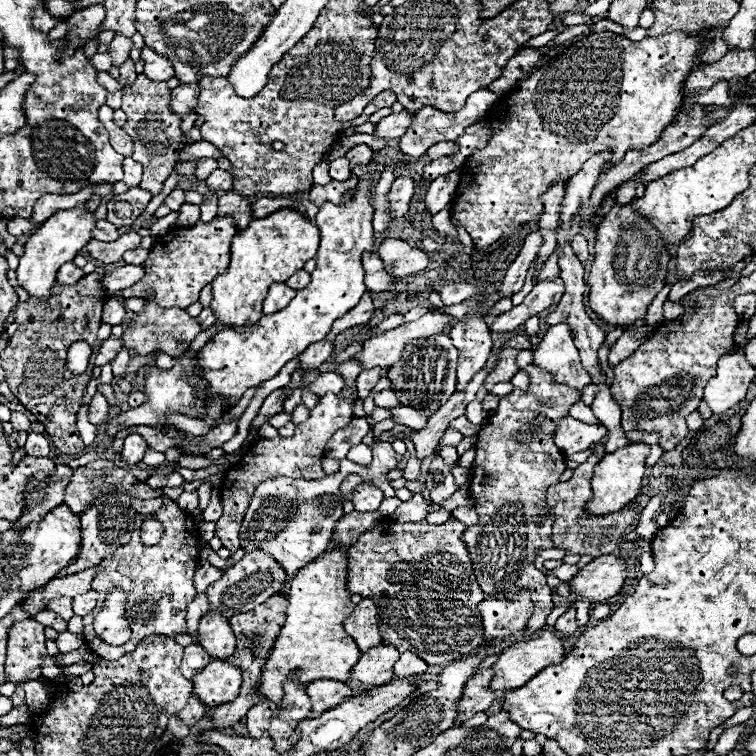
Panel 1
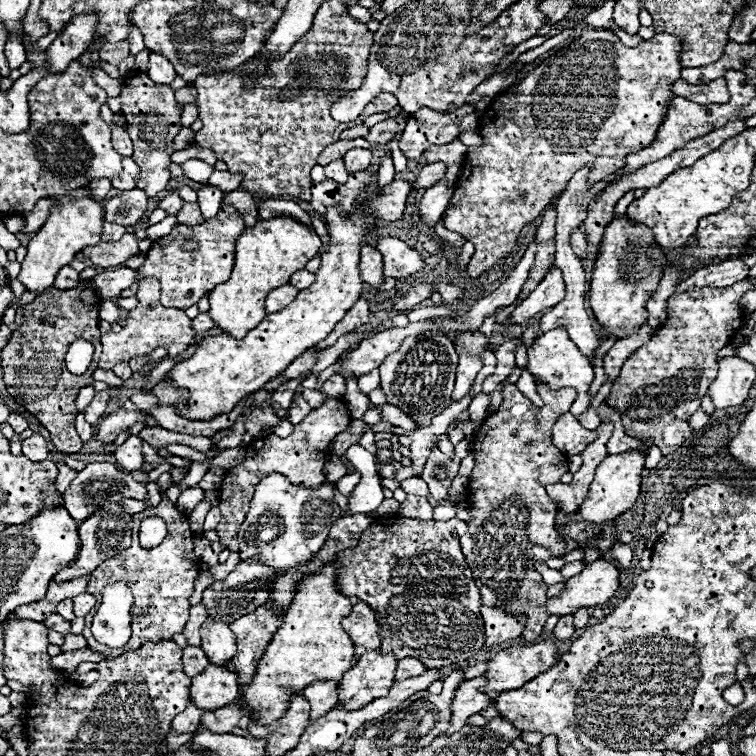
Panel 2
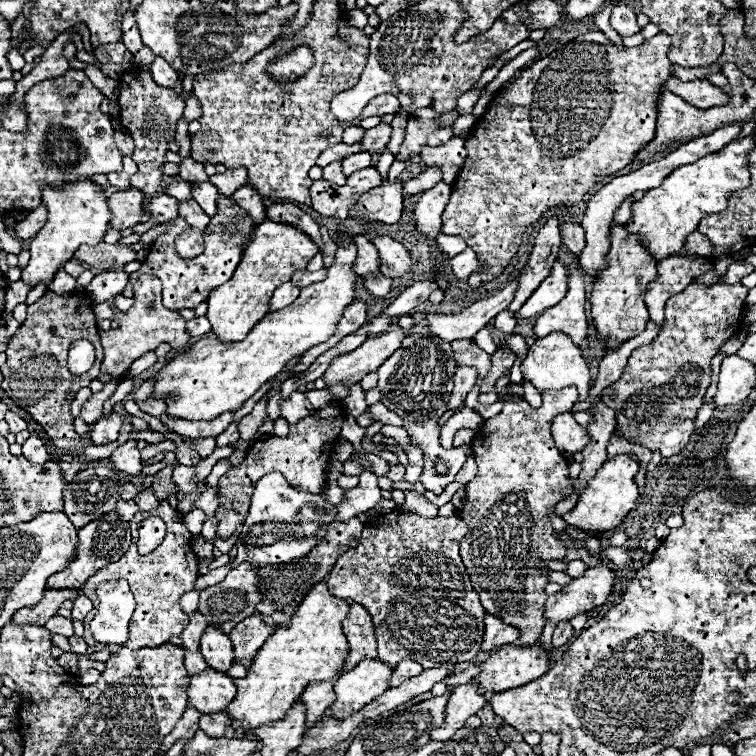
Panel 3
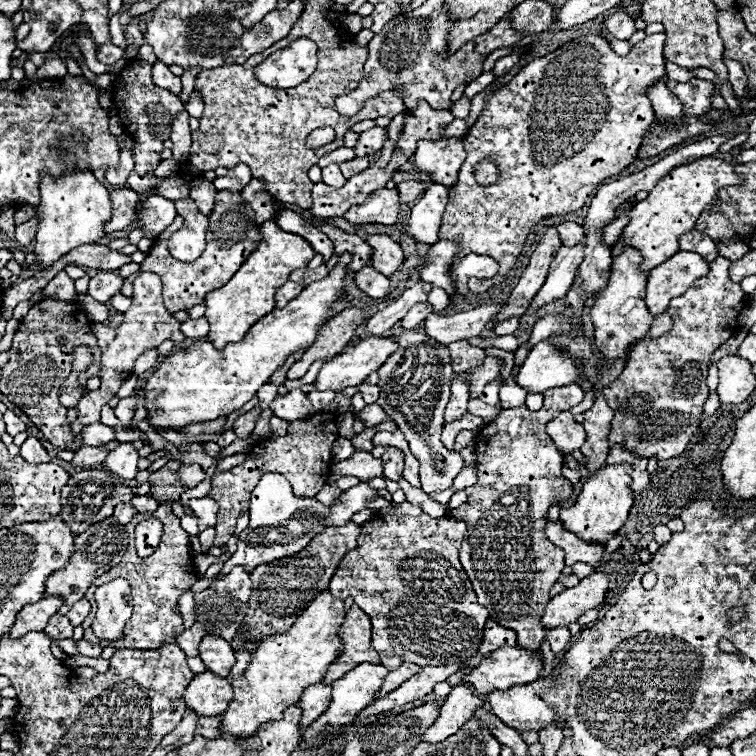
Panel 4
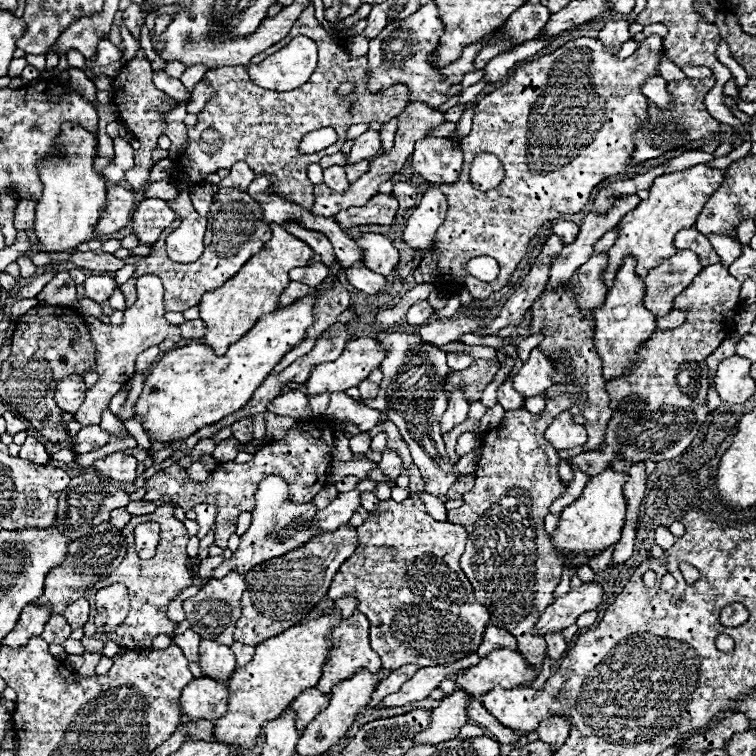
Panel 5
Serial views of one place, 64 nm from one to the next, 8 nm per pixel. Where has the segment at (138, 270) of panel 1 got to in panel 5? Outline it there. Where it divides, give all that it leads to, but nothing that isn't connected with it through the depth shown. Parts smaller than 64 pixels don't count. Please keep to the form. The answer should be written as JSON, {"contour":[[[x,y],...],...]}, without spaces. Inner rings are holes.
{"contour":[[[104,274],[104,276],[90,276],[84,282],[84,298],[90,298],[94,302],[104,302],[104,300],[108,300],[108,296],[112,294],[112,290],[116,286],[118,284],[108,274]]]}

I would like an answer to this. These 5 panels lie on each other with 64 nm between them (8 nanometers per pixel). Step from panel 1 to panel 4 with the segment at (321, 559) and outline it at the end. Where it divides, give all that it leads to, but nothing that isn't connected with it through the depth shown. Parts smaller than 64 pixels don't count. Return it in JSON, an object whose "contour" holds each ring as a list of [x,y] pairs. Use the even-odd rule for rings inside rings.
{"contour":[[[322,592],[304,610],[304,614],[296,618],[294,626],[288,632],[264,638],[258,644],[254,658],[244,674],[232,678],[234,698],[228,712],[222,716],[220,732],[232,734],[234,738],[250,738],[262,724],[280,720],[284,708],[294,706],[300,700],[304,688],[322,682],[328,666],[340,654],[340,638],[336,632],[344,616],[346,614],[342,600],[332,598],[330,592]]]}

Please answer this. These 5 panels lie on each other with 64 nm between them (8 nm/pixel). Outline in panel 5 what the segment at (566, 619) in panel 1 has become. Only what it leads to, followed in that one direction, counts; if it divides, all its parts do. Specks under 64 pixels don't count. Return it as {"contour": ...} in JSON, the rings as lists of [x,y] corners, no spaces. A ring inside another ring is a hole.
{"contour":[[[554,632],[554,634],[546,634],[544,636],[546,638],[546,646],[548,646],[548,656],[550,656],[550,664],[554,666],[558,660],[560,660],[560,656],[566,652],[566,642],[564,642],[564,638],[562,638],[562,634],[560,632]]]}

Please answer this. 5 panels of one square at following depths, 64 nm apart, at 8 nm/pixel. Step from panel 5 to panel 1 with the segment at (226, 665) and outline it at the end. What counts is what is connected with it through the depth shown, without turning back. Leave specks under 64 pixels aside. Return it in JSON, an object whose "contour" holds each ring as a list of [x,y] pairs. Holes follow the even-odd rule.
{"contour":[[[214,610],[202,616],[198,634],[200,634],[200,646],[216,660],[226,660],[236,650],[236,638],[228,620]]]}

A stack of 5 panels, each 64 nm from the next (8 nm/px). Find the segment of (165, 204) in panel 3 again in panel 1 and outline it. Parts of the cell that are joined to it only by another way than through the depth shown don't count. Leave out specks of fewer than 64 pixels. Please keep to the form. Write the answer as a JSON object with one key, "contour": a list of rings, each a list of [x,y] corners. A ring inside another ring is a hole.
{"contour":[[[176,188],[176,190],[172,190],[172,192],[166,196],[164,204],[166,204],[166,206],[172,210],[172,212],[180,210],[180,206],[184,204],[184,190],[182,190],[182,188]]]}

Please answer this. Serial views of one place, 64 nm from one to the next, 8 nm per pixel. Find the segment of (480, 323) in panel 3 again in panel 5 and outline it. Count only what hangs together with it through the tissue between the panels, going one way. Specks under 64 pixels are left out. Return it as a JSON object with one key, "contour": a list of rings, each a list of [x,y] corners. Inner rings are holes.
{"contour":[[[432,316],[428,324],[416,328],[416,334],[426,344],[442,346],[448,342],[456,342],[462,334],[478,332],[480,330],[478,322],[480,322],[480,316],[464,316],[464,318],[454,318],[454,320],[440,320]]]}

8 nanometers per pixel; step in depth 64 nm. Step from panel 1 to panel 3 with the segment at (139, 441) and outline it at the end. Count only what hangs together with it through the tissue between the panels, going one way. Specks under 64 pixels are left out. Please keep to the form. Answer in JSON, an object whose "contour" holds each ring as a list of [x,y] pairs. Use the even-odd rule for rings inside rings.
{"contour":[[[128,440],[122,446],[118,446],[110,454],[110,462],[112,468],[130,476],[138,476],[142,470],[142,460],[140,460],[140,450],[136,448],[136,440]]]}

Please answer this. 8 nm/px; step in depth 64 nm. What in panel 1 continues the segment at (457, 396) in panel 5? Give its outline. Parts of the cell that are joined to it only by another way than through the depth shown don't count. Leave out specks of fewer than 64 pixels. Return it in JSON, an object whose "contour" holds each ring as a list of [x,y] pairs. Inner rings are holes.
{"contour":[[[468,316],[456,322],[450,330],[450,338],[460,356],[456,384],[456,390],[460,392],[460,388],[464,388],[464,384],[468,384],[468,380],[472,380],[472,376],[486,364],[492,350],[492,340],[482,316]]]}

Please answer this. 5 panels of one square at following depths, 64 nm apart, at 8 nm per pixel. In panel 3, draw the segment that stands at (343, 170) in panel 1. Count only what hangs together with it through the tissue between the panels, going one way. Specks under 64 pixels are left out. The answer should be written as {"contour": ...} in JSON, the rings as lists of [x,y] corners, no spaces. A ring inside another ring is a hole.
{"contour":[[[332,162],[332,164],[328,164],[328,166],[324,168],[322,178],[328,180],[328,182],[332,182],[332,184],[336,184],[336,186],[346,184],[346,178],[344,178],[344,174],[342,174],[342,166],[340,166],[340,162]]]}

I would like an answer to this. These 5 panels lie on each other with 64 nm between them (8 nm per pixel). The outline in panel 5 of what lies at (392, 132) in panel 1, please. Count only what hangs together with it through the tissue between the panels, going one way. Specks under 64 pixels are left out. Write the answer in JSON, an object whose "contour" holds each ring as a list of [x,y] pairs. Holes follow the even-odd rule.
{"contour":[[[366,130],[360,138],[354,140],[354,146],[348,154],[346,164],[356,164],[356,160],[368,160],[378,154],[380,150],[380,134],[376,130]]]}

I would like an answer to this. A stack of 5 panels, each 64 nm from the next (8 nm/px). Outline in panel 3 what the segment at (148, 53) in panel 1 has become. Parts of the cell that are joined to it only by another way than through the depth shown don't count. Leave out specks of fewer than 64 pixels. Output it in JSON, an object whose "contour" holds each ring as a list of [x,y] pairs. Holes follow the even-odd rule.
{"contour":[[[156,58],[156,60],[152,62],[150,72],[152,72],[154,82],[160,84],[160,86],[164,86],[164,88],[174,88],[176,82],[178,82],[176,70],[174,70],[170,64],[166,64],[162,58]]]}

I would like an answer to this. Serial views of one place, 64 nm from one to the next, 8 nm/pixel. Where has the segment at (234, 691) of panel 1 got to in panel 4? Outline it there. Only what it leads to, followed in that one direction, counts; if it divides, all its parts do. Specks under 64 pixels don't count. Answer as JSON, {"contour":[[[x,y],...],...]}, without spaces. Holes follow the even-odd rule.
{"contour":[[[204,672],[192,678],[184,692],[186,706],[198,716],[222,716],[234,698],[228,678]]]}

